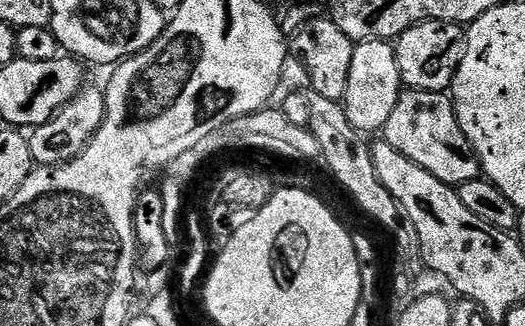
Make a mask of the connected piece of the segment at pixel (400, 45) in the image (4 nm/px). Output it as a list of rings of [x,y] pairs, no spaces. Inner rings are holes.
[[[439,20],[420,22],[402,32],[394,42],[401,83],[414,90],[429,90],[435,94],[447,91],[462,64],[465,37],[463,25]]]

